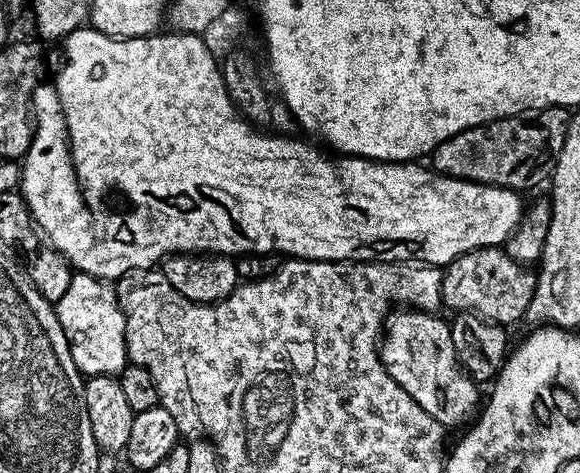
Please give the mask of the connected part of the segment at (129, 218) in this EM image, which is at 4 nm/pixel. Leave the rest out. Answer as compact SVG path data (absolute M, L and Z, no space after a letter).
M91 26L79 28L76 32L72 32L64 37L62 47L64 47L64 64L65 68L56 76L53 84L41 83L37 87L36 93L32 96L32 106L34 109L34 131L32 141L28 147L28 153L22 158L22 167L20 170L20 182L18 191L24 197L26 206L30 210L33 220L36 222L37 229L50 241L53 248L59 250L62 255L72 265L77 273L85 276L97 276L99 280L107 280L115 282L121 276L126 276L130 272L139 272L141 270L152 270L157 267L165 258L175 256L177 254L215 254L217 256L231 256L233 258L241 258L247 252L285 252L283 255L288 258L298 260L335 260L337 262L423 262L433 266L447 266L452 261L457 260L464 252L469 252L475 248L495 248L503 245L508 237L518 225L520 218L526 211L526 204L521 193L512 192L509 188L491 188L485 184L475 184L469 180L455 180L452 176L442 176L439 172L431 167L419 168L421 165L416 162L385 162L382 160L363 160L361 156L346 156L343 154L333 155L333 160L328 156L323 156L318 149L312 144L307 144L304 140L295 140L297 137L292 134L269 134L267 131L253 128L232 104L231 98L226 90L226 82L221 65L212 57L212 52L203 44L201 37L196 34L168 34L172 36L160 36L161 34L153 34L151 36L139 36L138 38L130 38L129 40L115 40L106 34L96 31Z

